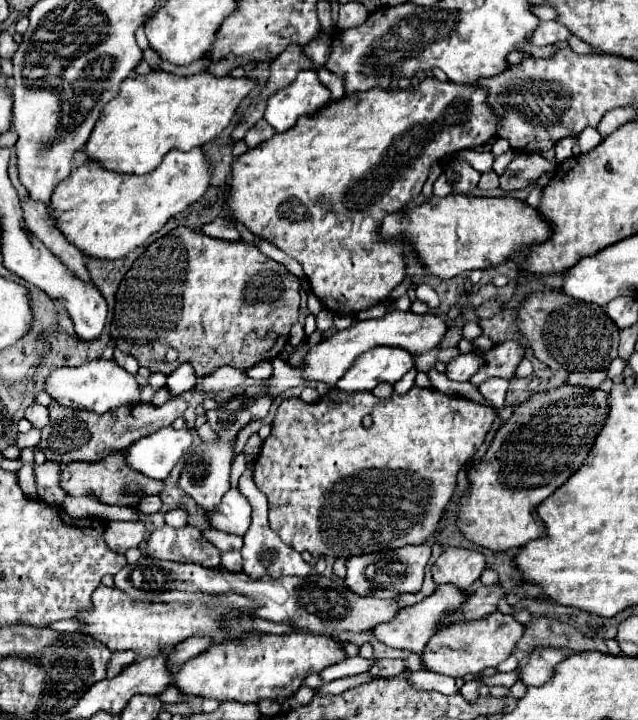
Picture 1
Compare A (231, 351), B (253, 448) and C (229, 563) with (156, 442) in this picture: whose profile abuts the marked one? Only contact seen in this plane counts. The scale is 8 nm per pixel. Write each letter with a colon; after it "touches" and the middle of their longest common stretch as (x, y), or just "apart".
A: apart
B: apart
C: apart

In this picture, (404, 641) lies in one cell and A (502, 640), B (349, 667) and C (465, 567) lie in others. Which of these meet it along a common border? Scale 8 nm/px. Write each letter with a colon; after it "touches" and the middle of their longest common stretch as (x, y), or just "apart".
A: touches (427, 641)
B: apart
C: touches (454, 586)

